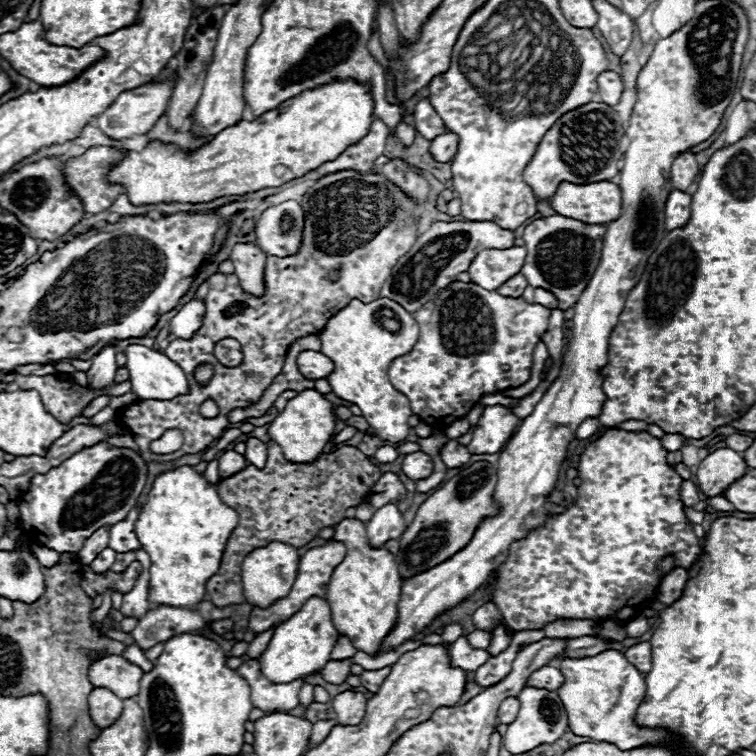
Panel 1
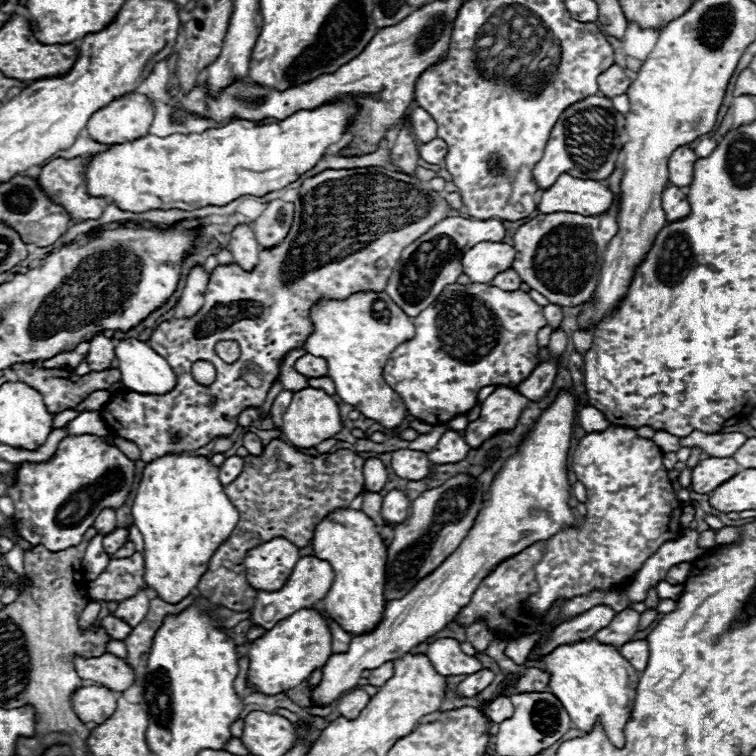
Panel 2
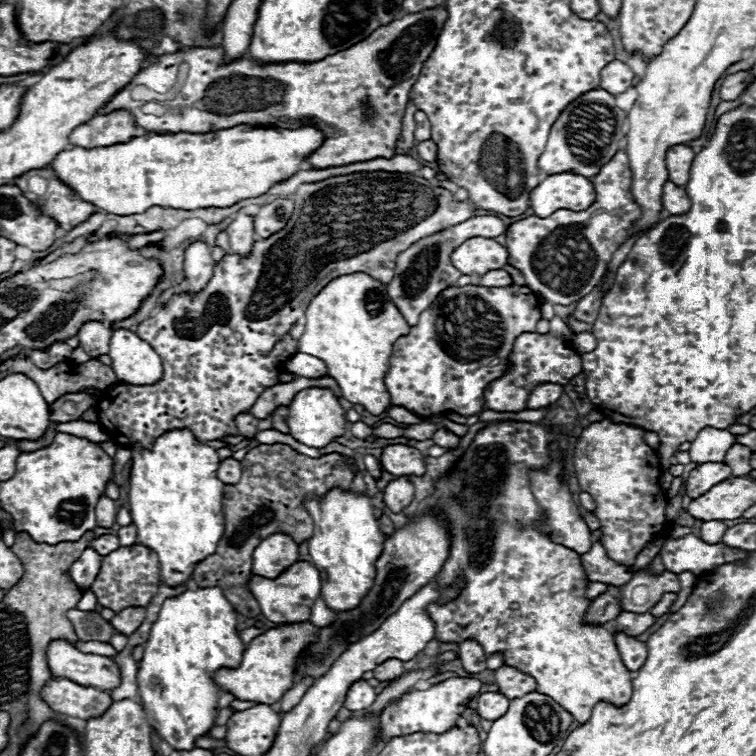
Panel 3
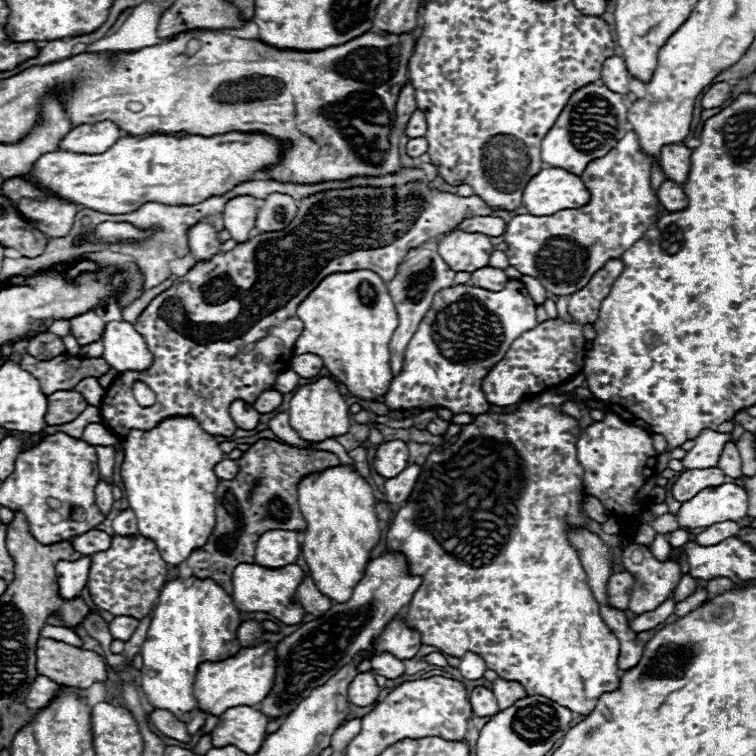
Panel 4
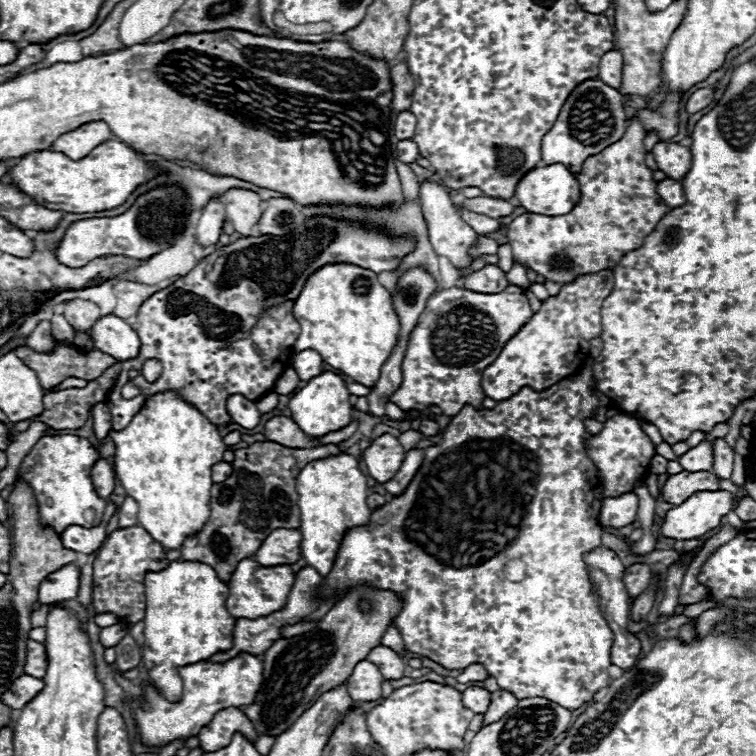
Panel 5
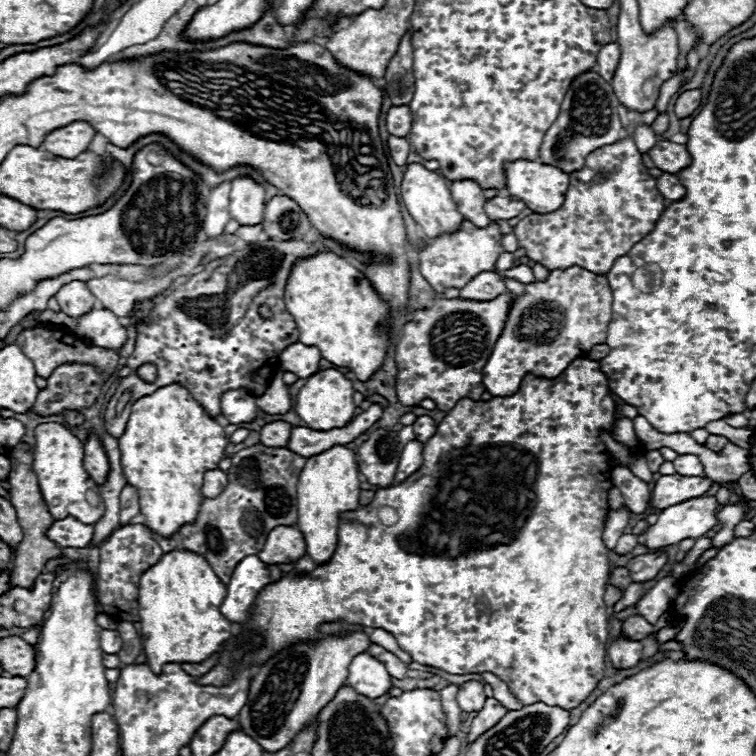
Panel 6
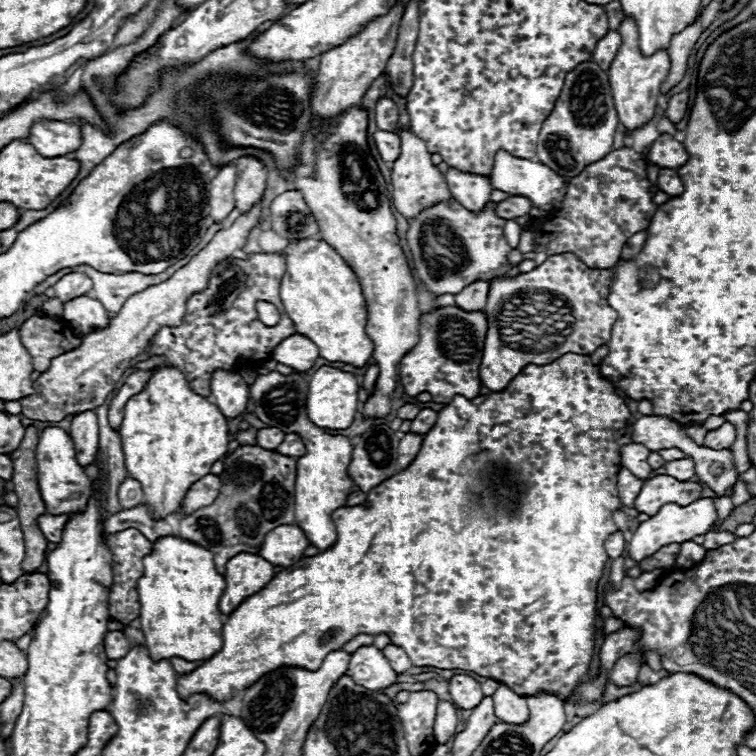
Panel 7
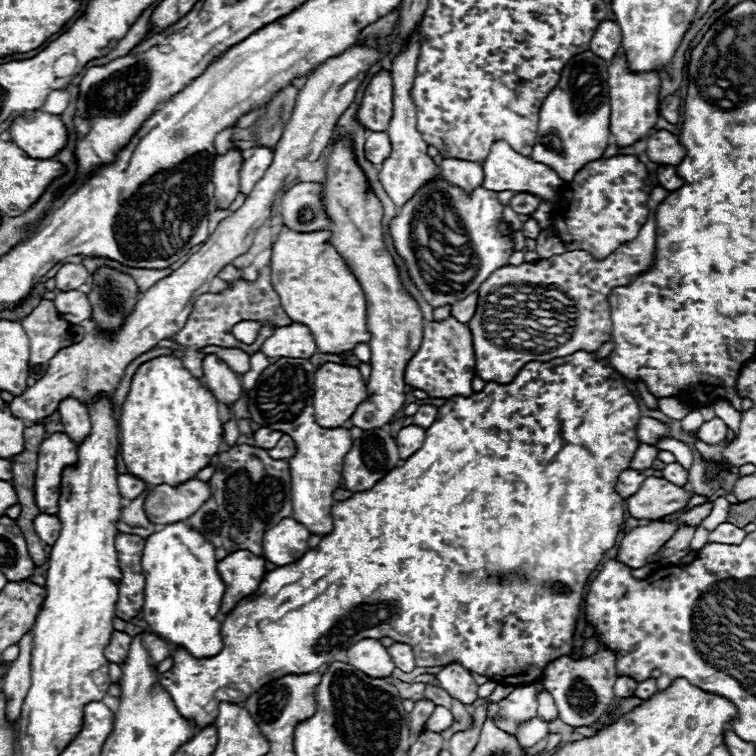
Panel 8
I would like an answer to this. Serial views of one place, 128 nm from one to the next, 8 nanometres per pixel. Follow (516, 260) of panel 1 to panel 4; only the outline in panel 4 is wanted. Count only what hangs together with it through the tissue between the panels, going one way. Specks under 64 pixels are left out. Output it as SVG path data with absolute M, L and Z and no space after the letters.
M454 228L446 232L438 242L438 254L456 272L472 272L480 266L488 266L488 258L494 252L490 238L480 232L464 232Z

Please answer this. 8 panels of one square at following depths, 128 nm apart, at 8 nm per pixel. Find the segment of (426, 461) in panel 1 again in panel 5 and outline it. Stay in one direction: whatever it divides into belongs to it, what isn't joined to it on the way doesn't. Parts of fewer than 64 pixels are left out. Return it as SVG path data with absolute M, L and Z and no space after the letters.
M382 434L382 436L374 438L366 450L362 450L362 462L368 470L368 474L376 482L384 484L394 478L394 474L398 472L402 460L404 460L404 454L406 454L406 450L402 448L402 444L398 442L396 436Z

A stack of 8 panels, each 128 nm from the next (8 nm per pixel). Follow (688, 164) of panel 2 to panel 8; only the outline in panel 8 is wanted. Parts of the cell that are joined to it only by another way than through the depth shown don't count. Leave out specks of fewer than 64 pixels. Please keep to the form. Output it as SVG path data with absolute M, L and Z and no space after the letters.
M656 130L648 138L646 154L656 164L672 164L672 166L676 166L686 156L686 150L678 142L678 136L674 136L668 130Z

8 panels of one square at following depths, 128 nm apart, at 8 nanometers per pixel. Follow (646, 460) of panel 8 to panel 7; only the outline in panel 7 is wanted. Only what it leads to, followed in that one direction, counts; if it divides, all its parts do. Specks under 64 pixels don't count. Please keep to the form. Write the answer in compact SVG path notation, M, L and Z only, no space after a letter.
M628 444L622 448L622 466L632 470L632 474L636 474L638 478L648 478L650 474L650 466L646 462L650 450L646 446L640 446L640 444Z

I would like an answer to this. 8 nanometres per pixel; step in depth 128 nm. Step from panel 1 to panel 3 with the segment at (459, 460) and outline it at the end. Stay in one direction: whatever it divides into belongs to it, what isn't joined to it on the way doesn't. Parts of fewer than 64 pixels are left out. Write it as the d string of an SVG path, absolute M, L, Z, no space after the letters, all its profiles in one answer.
M438 428L436 432L434 432L434 436L432 436L432 440L438 444L438 446L442 446L442 448L454 448L456 444L458 444L458 436L454 434L454 432L450 432L450 430L446 430L446 428Z

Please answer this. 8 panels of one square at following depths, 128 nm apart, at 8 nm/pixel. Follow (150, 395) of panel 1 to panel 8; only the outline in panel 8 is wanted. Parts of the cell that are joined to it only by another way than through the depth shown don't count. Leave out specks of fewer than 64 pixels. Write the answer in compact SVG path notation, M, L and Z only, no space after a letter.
M78 290L58 292L54 298L54 306L62 314L62 318L72 324L80 324L90 318L90 302L88 302L86 294L78 292Z

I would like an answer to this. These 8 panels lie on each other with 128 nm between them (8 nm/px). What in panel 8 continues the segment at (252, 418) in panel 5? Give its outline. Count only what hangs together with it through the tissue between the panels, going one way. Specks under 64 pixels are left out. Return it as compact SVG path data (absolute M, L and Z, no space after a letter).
M214 354L204 356L202 372L206 378L204 380L206 388L216 396L218 402L228 406L240 398L242 392L240 376L234 370L230 370L230 366L224 364L220 358L216 358Z

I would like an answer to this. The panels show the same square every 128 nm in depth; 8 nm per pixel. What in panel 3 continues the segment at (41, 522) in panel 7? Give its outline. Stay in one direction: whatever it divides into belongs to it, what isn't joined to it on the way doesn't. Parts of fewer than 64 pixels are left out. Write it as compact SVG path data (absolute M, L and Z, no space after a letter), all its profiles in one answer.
M104 534L104 536L98 536L90 542L90 548L94 548L100 556L106 556L110 552L114 552L116 548L120 546L118 542L118 536L110 536L110 534Z

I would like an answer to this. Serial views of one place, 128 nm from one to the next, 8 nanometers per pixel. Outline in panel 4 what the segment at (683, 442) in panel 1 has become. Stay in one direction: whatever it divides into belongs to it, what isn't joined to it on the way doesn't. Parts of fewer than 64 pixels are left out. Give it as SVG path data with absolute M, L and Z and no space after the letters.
M704 430L696 436L696 444L692 450L686 452L682 458L684 468L688 470L702 470L702 468L716 468L718 458L722 454L724 444L730 442L730 434L720 434L716 430Z

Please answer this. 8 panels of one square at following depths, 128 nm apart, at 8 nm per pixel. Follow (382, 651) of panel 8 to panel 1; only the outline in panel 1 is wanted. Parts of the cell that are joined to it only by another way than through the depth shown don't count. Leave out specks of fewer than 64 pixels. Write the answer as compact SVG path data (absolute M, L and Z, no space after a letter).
M342 692L332 700L338 724L358 724L366 712L366 696L360 692Z

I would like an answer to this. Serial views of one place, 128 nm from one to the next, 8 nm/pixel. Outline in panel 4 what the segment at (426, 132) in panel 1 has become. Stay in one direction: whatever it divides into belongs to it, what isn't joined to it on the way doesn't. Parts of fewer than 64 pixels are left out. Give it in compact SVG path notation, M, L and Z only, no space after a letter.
M416 110L416 112L412 114L412 118L408 120L408 126L406 126L404 134L406 134L408 138L420 138L420 136L426 134L426 120L424 120L424 114L422 114L422 112Z

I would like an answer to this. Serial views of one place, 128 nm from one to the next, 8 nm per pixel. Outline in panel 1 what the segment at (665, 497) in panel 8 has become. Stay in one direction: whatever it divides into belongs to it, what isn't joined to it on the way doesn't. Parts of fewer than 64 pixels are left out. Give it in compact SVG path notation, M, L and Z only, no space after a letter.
M720 448L712 454L708 454L696 470L696 486L698 490L712 498L722 494L734 480L742 478L746 474L748 466L740 452L734 452L730 448Z

